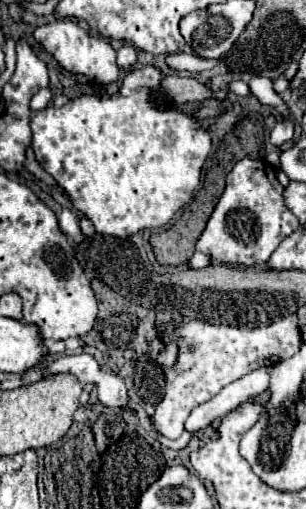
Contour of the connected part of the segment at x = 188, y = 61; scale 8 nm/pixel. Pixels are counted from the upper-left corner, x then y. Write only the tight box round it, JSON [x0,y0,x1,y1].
[166,53,218,71]

